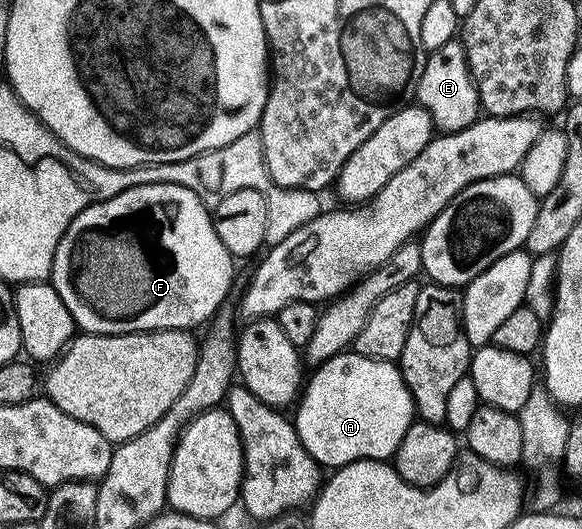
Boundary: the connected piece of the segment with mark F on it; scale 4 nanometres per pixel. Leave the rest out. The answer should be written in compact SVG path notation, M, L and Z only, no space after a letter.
M151 183L131 187L106 201L96 201L72 221L63 239L59 239L57 244L57 250L53 256L51 284L55 287L55 291L59 291L59 299L67 303L67 311L71 311L73 324L78 330L87 333L142 333L156 329L189 331L194 328L192 325L201 325L205 320L208 322L224 306L221 304L224 303L225 296L233 285L233 264L235 264L234 256L229 253L227 247L223 245L223 240L216 234L212 212L201 202L199 195L195 195L195 191L187 187L179 187L175 183Z

